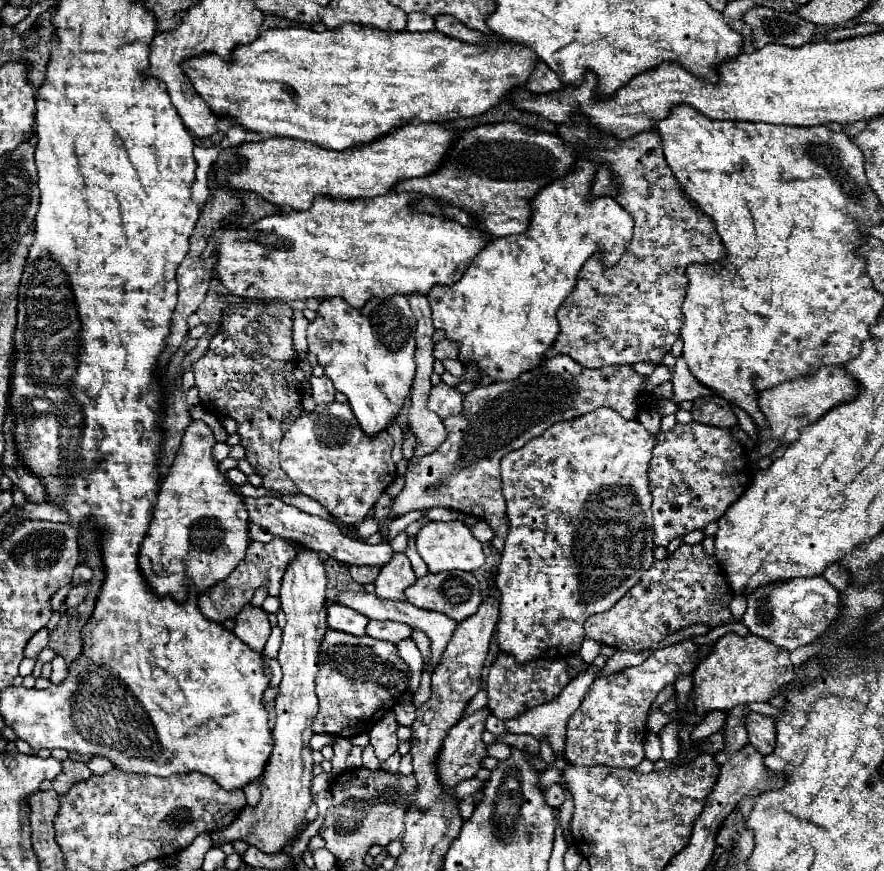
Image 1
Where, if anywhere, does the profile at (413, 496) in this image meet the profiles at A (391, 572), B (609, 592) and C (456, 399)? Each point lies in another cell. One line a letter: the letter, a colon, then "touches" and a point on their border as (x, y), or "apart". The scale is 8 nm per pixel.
A: apart
B: touches (540, 435)
C: touches (457, 412)

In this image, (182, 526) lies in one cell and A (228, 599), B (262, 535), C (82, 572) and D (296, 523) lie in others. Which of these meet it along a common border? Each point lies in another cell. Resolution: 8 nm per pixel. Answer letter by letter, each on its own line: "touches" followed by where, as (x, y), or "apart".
A: touches (231, 572)
B: touches (248, 531)
C: apart
D: touches (245, 510)

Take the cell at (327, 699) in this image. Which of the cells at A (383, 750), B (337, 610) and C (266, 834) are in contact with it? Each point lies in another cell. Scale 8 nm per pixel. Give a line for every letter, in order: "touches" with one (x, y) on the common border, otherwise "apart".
A: touches (379, 719)
B: touches (347, 632)
C: touches (315, 680)

